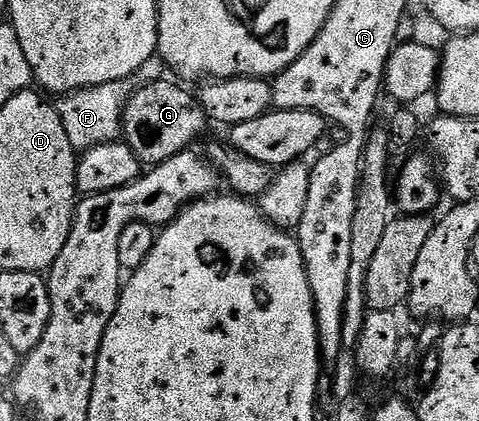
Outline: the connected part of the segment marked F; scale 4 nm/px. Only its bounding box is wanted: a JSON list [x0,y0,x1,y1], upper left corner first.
[57,56,166,153]

